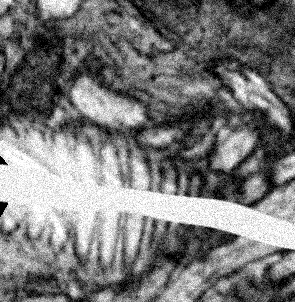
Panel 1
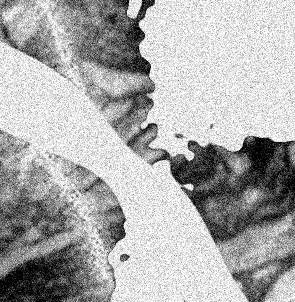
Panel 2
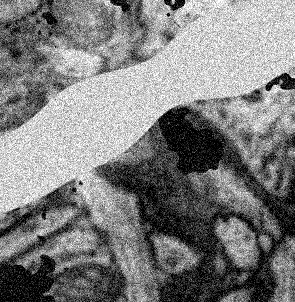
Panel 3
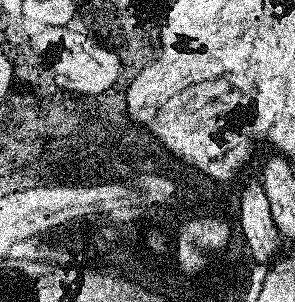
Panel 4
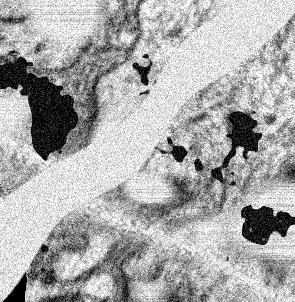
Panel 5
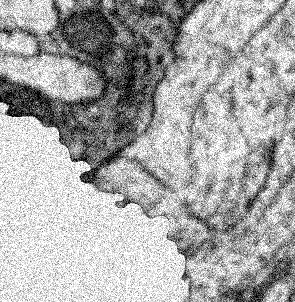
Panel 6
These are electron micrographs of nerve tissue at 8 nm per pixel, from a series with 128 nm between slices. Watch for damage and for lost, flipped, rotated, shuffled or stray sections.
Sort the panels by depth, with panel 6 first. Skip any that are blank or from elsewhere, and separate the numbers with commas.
6, 5, 4, 3, 2, 1

